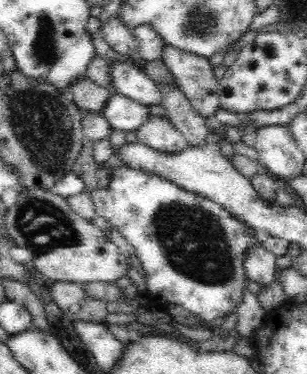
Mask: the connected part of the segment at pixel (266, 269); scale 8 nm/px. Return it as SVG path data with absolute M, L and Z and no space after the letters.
M257 243L257 245L247 253L247 259L245 259L247 279L249 279L249 281L257 281L257 285L261 285L261 287L271 285L271 283L277 279L275 271L279 269L279 267L275 265L275 259L277 259L277 255L269 253L263 243Z

